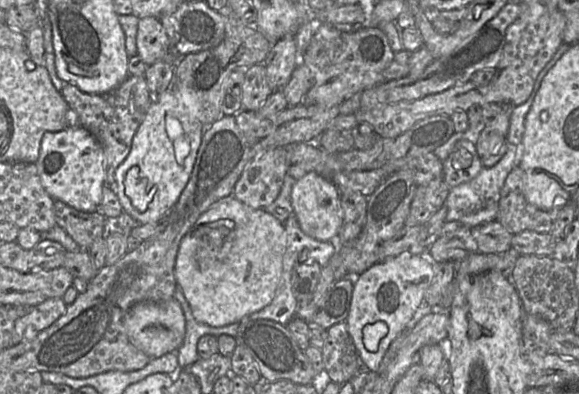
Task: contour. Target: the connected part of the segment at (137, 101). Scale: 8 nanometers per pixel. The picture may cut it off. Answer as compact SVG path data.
M128 76L116 89L105 94L90 94L81 91L72 84L65 84L61 90L65 101L78 115L80 126L90 132L100 143L105 154L105 184L115 182L115 171L130 153L132 140L152 103L154 95L150 93L145 76Z

